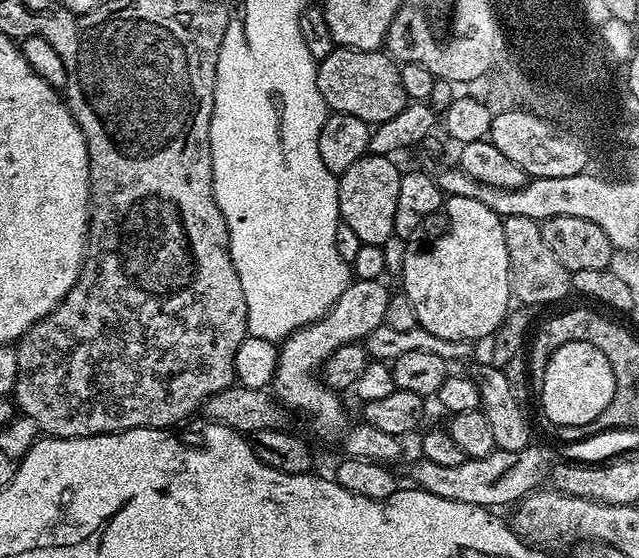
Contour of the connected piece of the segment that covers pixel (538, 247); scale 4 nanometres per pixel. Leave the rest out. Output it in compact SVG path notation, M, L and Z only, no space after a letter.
M503 217L503 220L502 237L506 237L506 257L515 302L529 308L540 307L543 303L556 303L570 295L572 272L562 265L562 261L558 261L558 256L546 245L540 228L541 220L530 217Z

